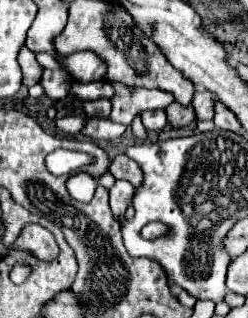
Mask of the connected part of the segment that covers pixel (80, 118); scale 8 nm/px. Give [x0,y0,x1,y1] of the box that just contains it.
[56,115,86,135]

